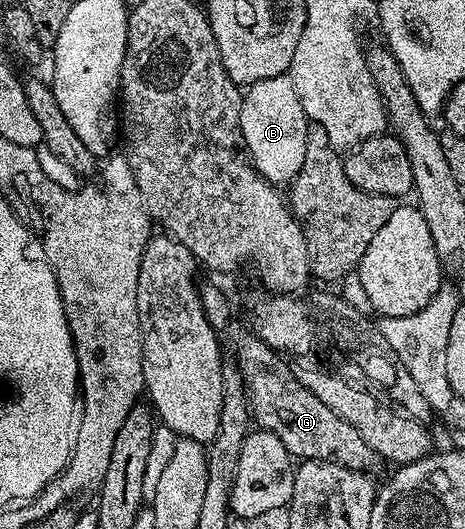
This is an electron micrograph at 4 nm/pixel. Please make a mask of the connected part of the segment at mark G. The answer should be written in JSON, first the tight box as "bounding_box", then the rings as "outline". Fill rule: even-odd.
{"bounding_box":[234,334,380,473],"outline":[[[253,334],[238,336],[234,340],[238,347],[239,371],[246,382],[246,390],[250,398],[252,420],[261,431],[276,434],[291,456],[299,461],[320,460],[331,464],[339,464],[352,472],[369,473],[370,468],[380,464],[380,457],[340,418],[340,414],[332,414],[308,386],[298,381],[298,373],[285,364],[283,357],[269,348]]]}

